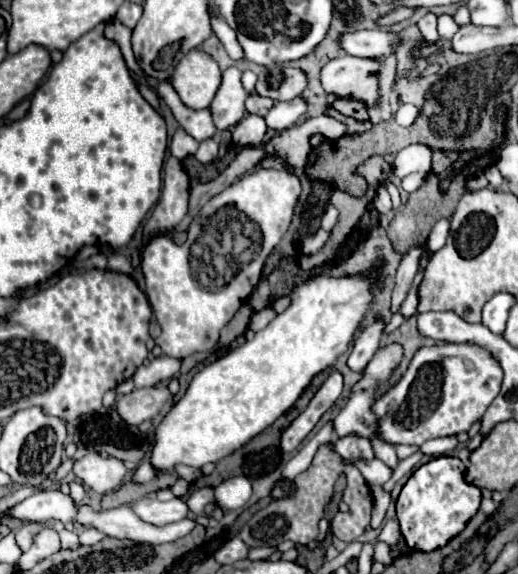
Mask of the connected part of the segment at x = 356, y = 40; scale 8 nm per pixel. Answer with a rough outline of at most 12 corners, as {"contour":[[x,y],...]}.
{"contour":[[388,30],[342,36],[342,48],[358,58],[386,60],[400,44]]}

